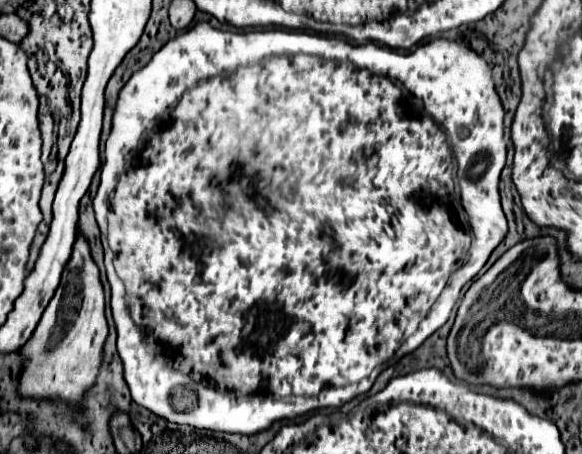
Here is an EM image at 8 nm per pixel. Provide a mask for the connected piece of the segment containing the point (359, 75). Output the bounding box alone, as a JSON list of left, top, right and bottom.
[93,22,507,434]

